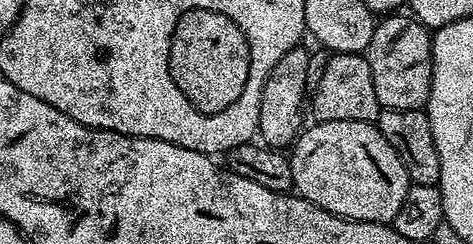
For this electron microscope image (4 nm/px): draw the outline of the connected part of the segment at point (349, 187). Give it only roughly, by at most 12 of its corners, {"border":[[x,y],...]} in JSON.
{"border":[[369,121],[308,124],[294,192],[347,221],[394,222],[405,163]]}

